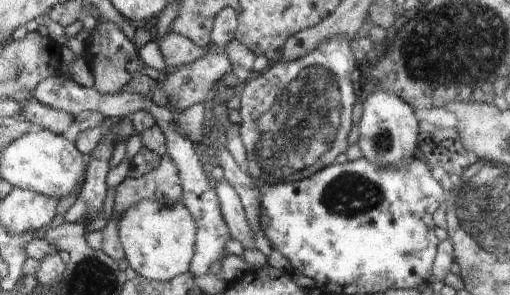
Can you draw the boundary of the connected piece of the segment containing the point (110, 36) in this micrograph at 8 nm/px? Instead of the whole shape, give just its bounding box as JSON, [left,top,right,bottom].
[86,18,142,94]

